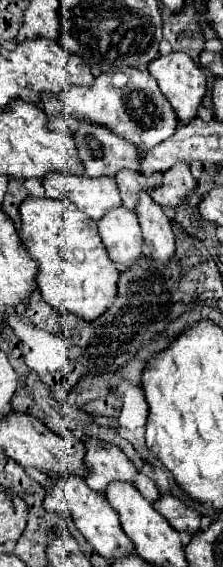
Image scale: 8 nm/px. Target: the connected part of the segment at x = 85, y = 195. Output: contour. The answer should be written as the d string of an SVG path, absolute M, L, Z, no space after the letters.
M51 173L47 179L43 179L43 187L45 197L73 203L93 221L103 219L109 211L121 205L115 179L91 179L85 175L69 177L63 173Z

